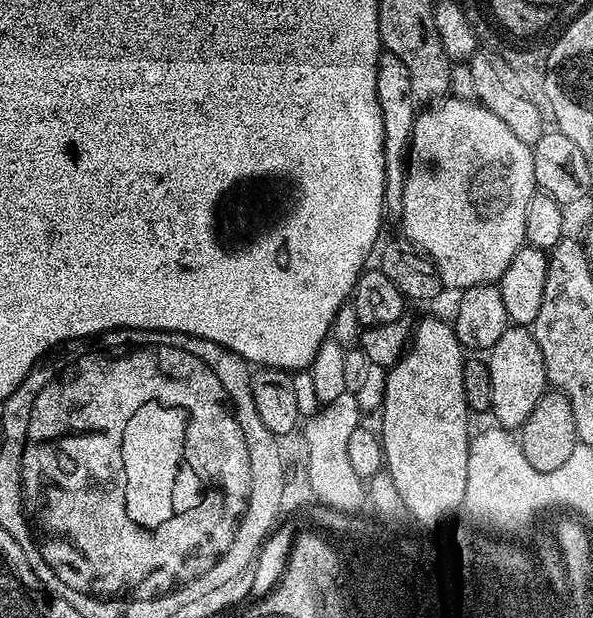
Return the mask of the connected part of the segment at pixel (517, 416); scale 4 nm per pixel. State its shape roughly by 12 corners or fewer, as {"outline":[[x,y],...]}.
{"outline":[[510,327],[488,350],[491,417],[516,430],[547,391],[539,343]]}

